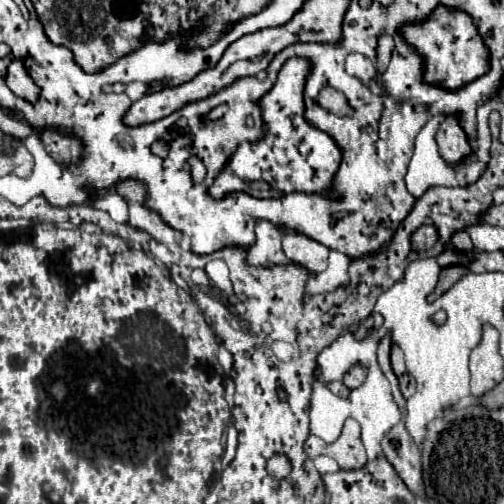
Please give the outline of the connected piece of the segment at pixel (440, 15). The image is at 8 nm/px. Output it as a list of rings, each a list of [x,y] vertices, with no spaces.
[[[439,4],[423,22],[403,24],[401,36],[407,44],[415,48],[415,52],[423,58],[423,82],[429,86],[439,86],[445,90],[457,90],[479,76],[483,76],[489,64],[489,48],[477,32],[471,16],[463,10],[449,8]]]

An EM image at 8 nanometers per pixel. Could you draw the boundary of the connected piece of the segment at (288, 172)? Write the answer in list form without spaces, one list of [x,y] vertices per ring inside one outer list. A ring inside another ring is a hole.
[[[289,58],[279,70],[273,88],[259,100],[265,136],[257,142],[243,142],[237,154],[229,158],[221,174],[207,190],[213,198],[223,198],[231,192],[247,192],[255,198],[279,198],[291,192],[327,194],[341,164],[341,148],[323,130],[311,126],[303,112],[303,88],[311,72],[307,58]]]

